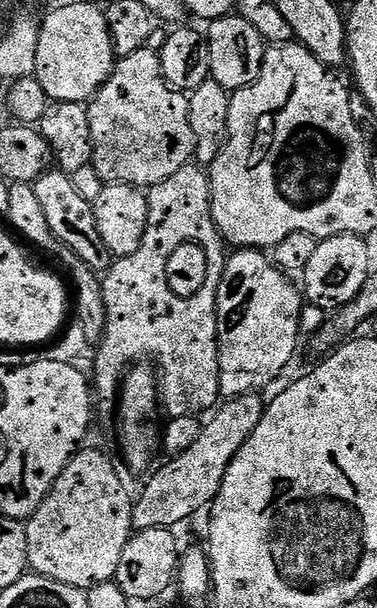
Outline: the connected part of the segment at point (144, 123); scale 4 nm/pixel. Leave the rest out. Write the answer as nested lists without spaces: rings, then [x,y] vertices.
[[[146,46],[135,50],[135,54],[130,56],[122,56],[113,65],[113,72],[107,78],[107,82],[101,87],[92,100],[88,101],[87,107],[89,117],[91,118],[91,142],[93,143],[93,162],[92,165],[98,171],[99,178],[105,184],[129,184],[132,188],[148,190],[153,188],[159,182],[167,182],[167,178],[171,178],[171,174],[183,170],[194,159],[195,138],[191,134],[191,122],[189,121],[189,101],[186,93],[176,91],[170,88],[165,81],[165,75],[161,73],[161,58],[156,51],[152,52],[152,47]]]

